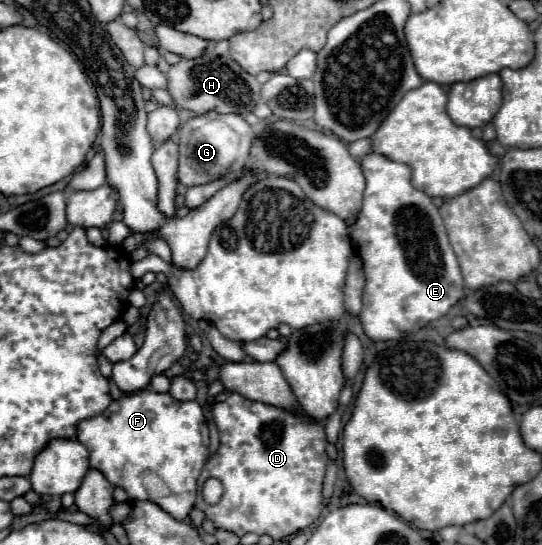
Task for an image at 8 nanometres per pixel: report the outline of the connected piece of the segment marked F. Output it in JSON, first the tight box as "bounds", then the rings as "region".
{"bounds":[78,390,210,520],"region":[[[138,390],[138,392],[122,394],[118,400],[112,400],[110,406],[108,406],[102,414],[98,414],[98,416],[94,416],[94,418],[88,418],[88,420],[82,420],[82,422],[78,424],[78,440],[80,440],[80,442],[88,448],[88,452],[90,452],[90,468],[100,470],[112,486],[124,488],[124,490],[128,492],[130,500],[150,500],[150,502],[158,504],[164,512],[168,512],[170,516],[174,516],[176,520],[184,520],[184,518],[190,514],[190,510],[192,510],[192,506],[194,506],[194,500],[196,500],[196,490],[198,490],[198,484],[196,484],[196,482],[198,482],[200,470],[202,470],[202,466],[204,466],[204,462],[206,462],[206,458],[208,458],[208,442],[210,442],[210,438],[208,438],[208,426],[206,426],[206,420],[204,420],[204,412],[202,412],[202,406],[200,406],[196,400],[178,402],[178,400],[174,400],[170,394],[158,394],[158,392],[152,392],[152,390],[150,390],[150,392],[148,392],[148,390]]]}

